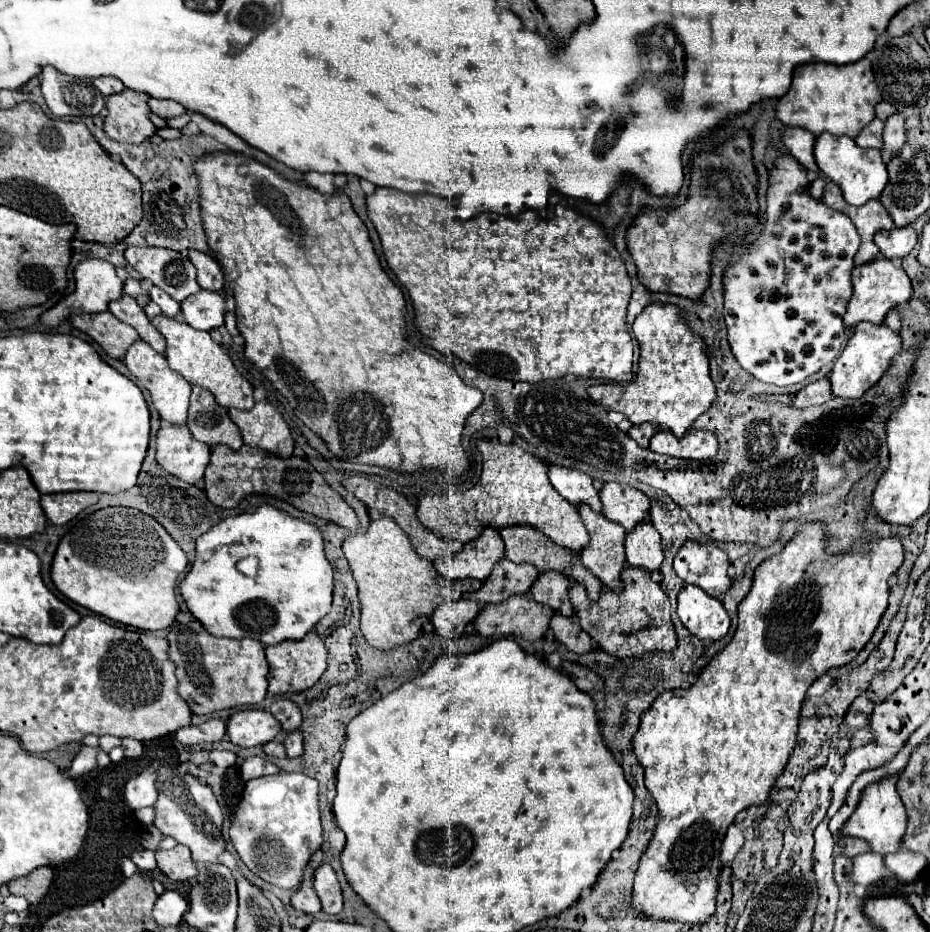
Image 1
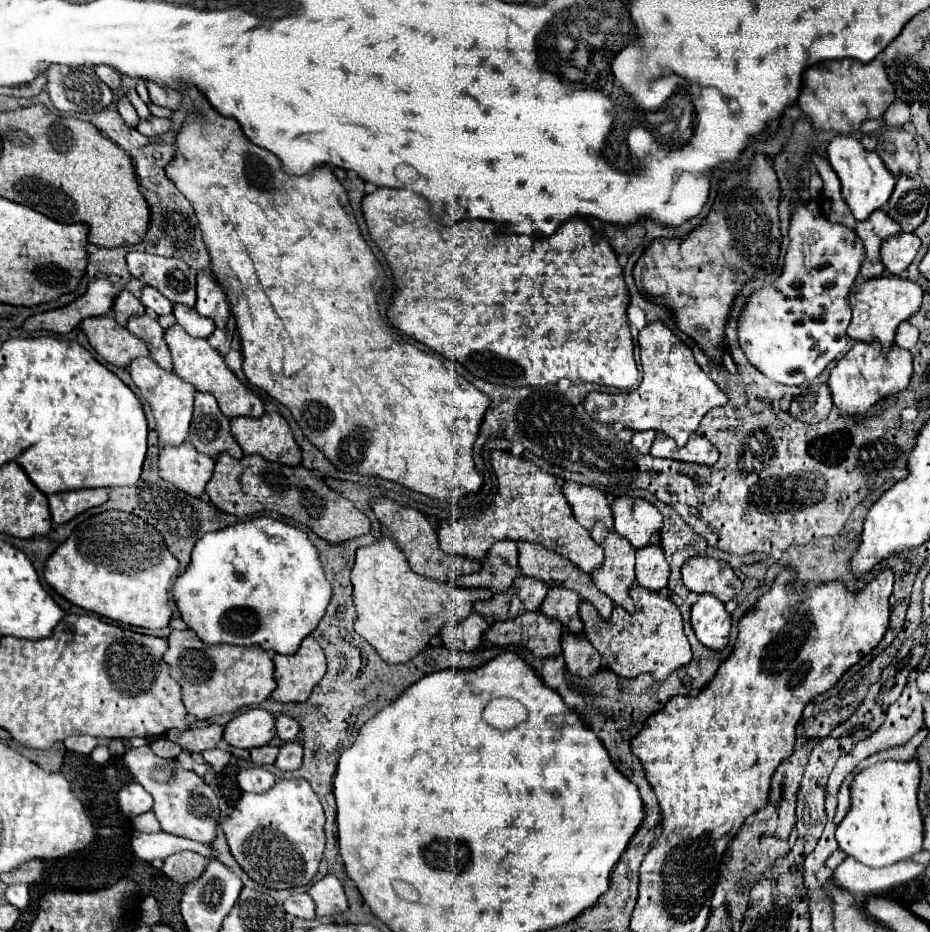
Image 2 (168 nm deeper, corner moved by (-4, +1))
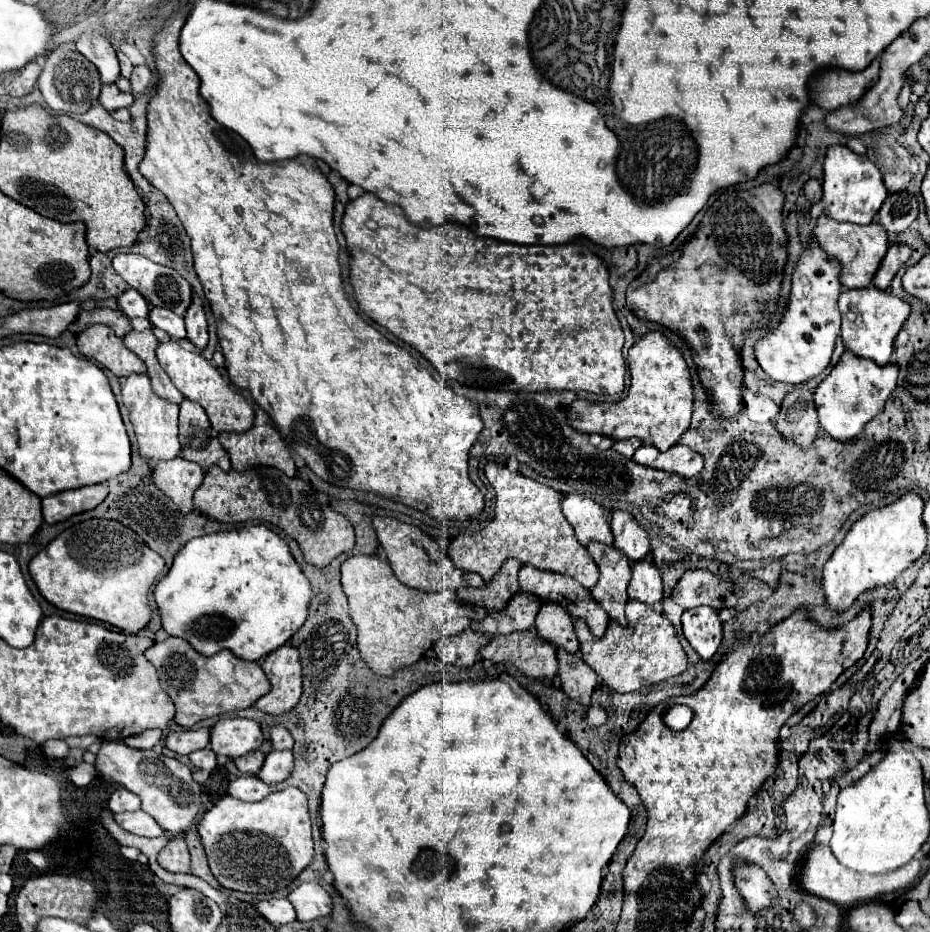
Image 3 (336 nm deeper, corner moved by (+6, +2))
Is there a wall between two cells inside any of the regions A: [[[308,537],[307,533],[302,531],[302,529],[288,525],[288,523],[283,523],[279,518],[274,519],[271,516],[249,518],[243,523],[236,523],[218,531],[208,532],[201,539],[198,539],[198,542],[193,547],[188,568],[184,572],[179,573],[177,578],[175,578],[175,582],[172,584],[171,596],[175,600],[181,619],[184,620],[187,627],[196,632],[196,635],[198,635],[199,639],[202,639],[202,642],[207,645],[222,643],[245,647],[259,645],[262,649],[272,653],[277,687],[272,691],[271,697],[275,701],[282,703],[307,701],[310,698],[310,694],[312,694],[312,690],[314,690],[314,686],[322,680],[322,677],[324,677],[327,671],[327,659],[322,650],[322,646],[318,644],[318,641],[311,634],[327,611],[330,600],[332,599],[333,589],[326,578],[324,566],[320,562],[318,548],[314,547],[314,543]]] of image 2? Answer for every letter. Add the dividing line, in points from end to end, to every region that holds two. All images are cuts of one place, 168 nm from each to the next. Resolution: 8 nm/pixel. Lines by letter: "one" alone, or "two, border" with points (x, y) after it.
A: two, border (310, 635), (308, 634), (301, 641), (293, 653), (272, 654)

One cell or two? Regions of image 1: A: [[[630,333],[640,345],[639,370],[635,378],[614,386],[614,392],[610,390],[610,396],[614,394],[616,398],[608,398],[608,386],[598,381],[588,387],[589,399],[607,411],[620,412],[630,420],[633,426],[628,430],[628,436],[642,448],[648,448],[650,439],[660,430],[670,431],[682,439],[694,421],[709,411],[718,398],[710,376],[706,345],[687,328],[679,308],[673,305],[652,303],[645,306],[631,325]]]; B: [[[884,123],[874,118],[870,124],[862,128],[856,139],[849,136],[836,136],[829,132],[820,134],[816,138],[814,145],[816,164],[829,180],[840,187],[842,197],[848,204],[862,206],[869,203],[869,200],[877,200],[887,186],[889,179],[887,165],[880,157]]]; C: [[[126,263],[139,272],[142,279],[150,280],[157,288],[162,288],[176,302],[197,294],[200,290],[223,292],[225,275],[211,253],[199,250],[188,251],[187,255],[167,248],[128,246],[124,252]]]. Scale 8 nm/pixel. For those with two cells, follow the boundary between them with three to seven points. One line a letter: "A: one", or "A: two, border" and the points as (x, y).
A: two, border (633, 425), (650, 422), (656, 424), (660, 429)
B: two, border (855, 139), (861, 147), (877, 148), (880, 150)
C: two, border (187, 255), (195, 268), (195, 278), (201, 288)

